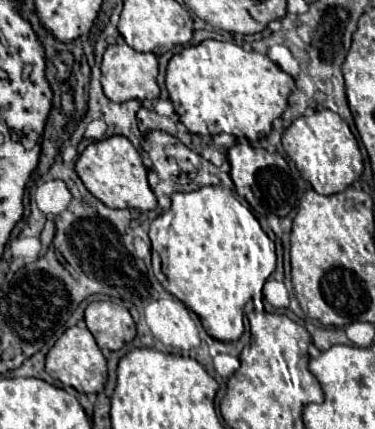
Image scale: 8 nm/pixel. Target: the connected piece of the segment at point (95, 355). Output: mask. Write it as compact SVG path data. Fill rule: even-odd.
M73 325L69 327L49 349L47 359L45 359L45 371L59 380L65 387L73 387L84 394L101 393L107 381L107 361L97 347L93 335L89 333L87 327L83 325Z

